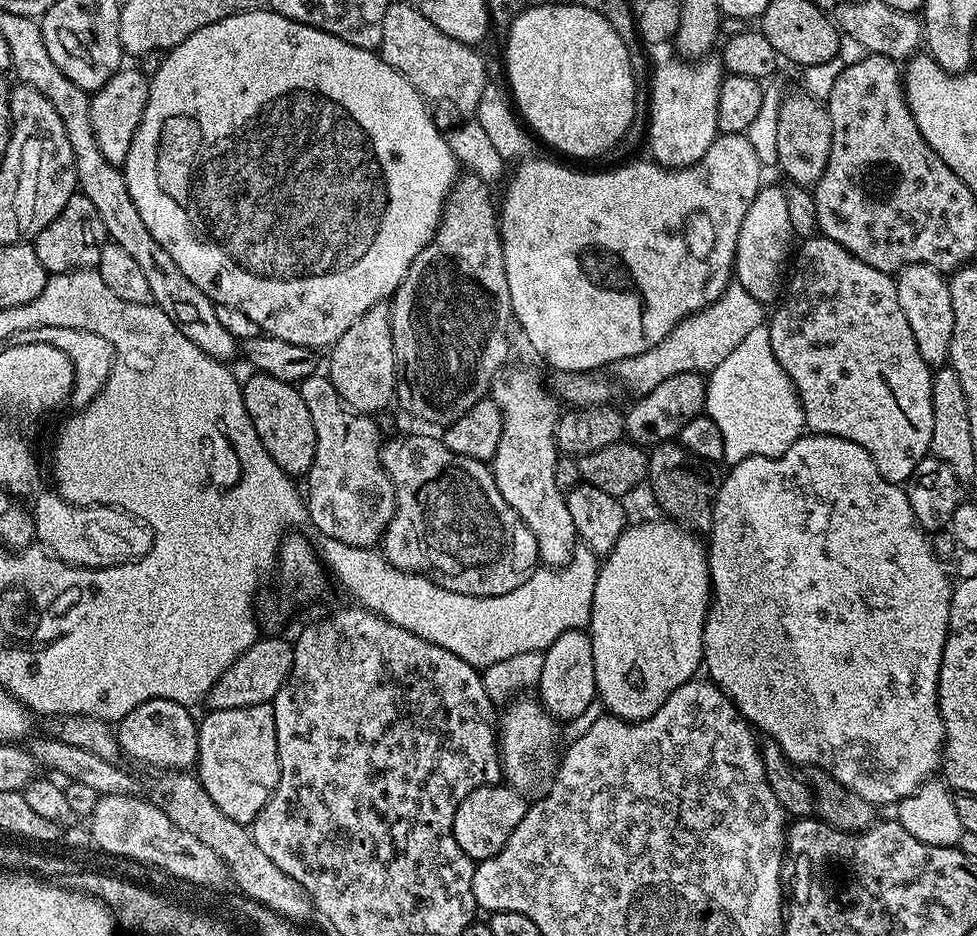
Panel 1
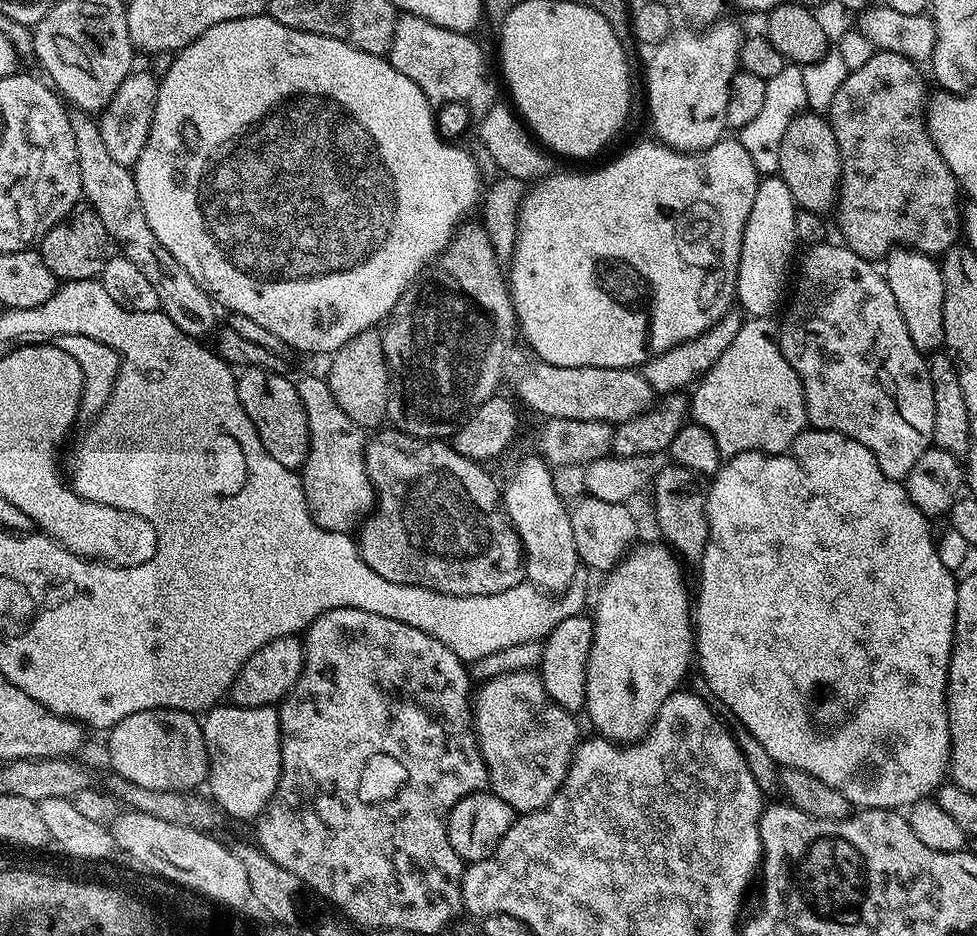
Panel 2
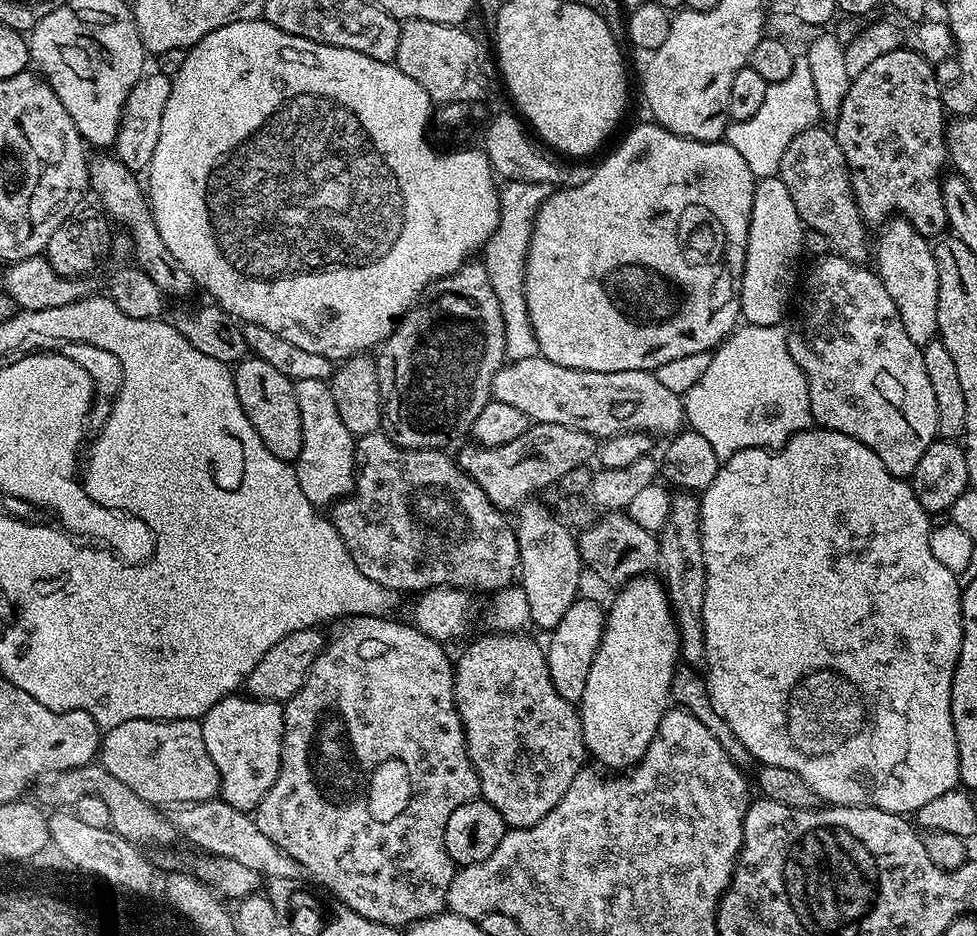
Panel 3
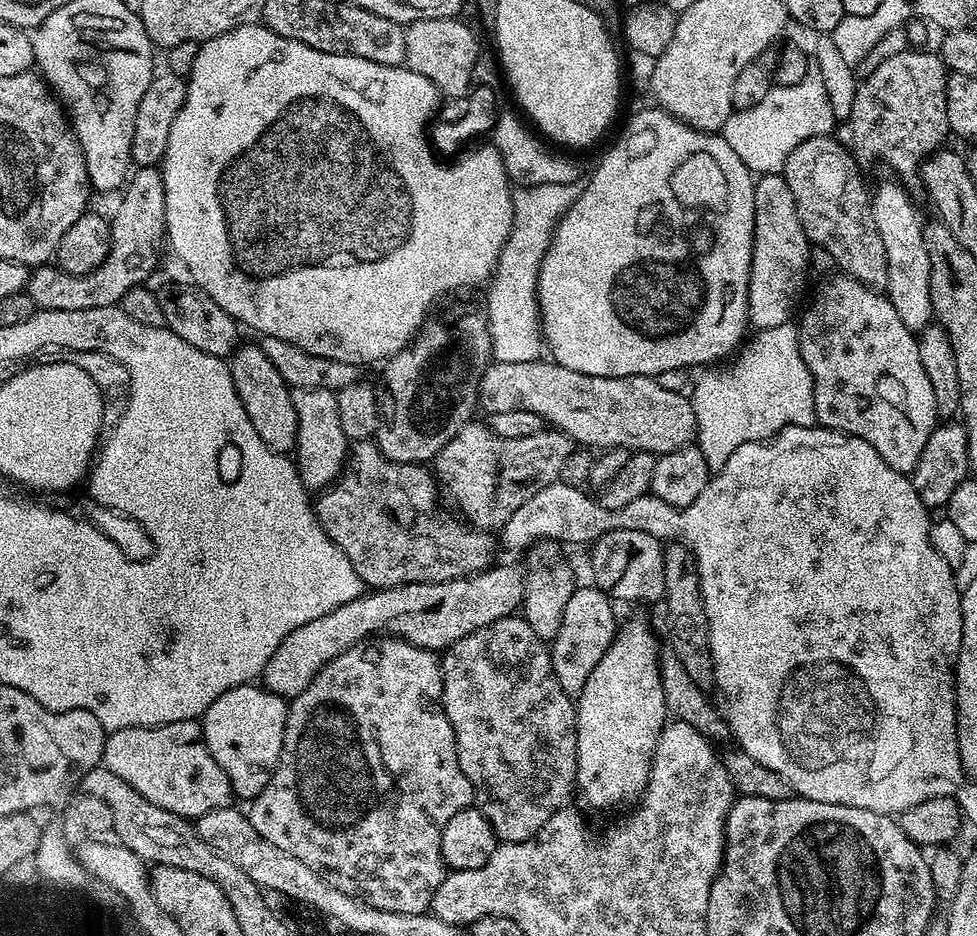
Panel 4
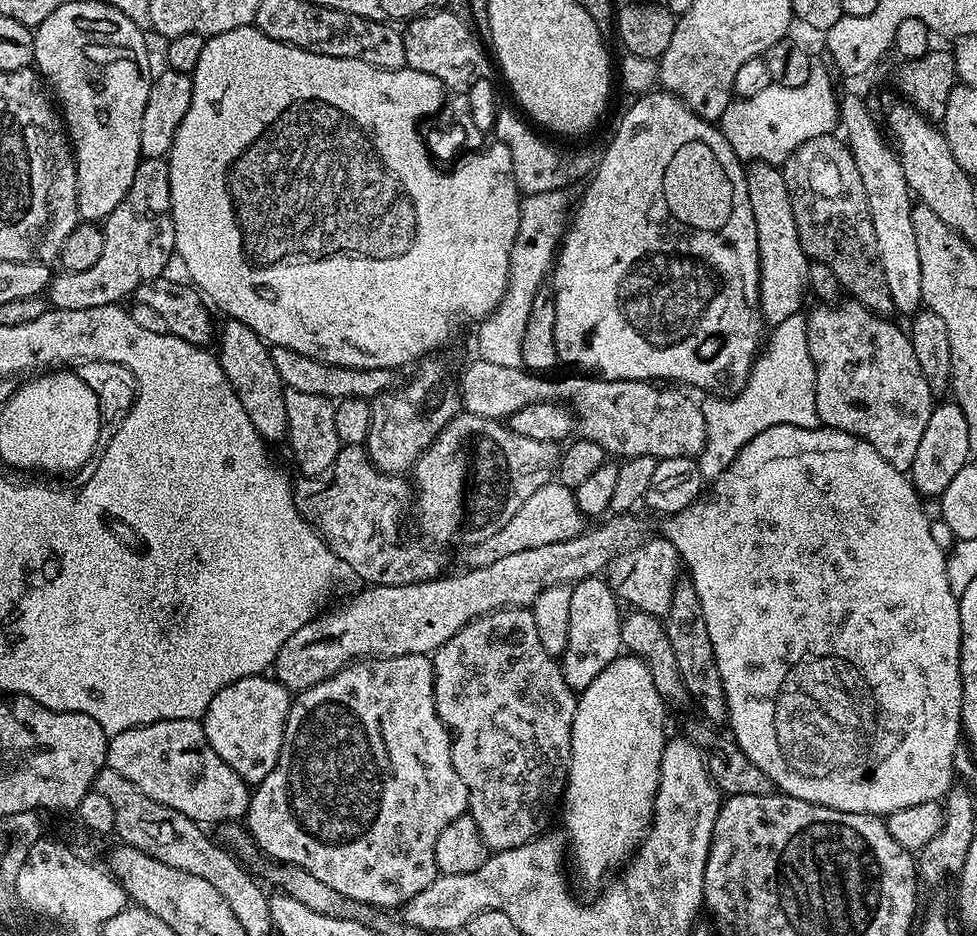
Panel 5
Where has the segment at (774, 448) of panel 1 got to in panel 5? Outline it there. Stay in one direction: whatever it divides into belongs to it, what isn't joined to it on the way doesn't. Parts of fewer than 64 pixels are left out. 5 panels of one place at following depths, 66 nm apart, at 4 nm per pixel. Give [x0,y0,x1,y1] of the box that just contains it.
[698,311,821,481]

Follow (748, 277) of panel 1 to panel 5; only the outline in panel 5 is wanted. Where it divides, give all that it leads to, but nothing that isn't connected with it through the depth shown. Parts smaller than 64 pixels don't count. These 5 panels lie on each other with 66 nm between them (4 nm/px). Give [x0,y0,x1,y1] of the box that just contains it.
[746,162,809,326]

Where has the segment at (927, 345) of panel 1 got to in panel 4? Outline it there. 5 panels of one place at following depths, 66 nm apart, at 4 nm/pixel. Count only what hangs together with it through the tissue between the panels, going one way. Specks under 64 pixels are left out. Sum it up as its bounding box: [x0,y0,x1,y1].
[870,179,934,334]

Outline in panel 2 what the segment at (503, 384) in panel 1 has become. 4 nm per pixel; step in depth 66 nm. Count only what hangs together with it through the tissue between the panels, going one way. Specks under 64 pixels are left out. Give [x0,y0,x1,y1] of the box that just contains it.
[502,454,582,594]

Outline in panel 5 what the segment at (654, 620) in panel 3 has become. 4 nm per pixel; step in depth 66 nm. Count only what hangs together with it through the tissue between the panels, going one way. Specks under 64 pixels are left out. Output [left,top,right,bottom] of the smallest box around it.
[562,654,666,885]

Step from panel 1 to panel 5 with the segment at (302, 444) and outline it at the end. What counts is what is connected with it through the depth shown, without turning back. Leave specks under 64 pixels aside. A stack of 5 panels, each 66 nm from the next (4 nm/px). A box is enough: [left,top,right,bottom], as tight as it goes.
[218,318,288,442]

